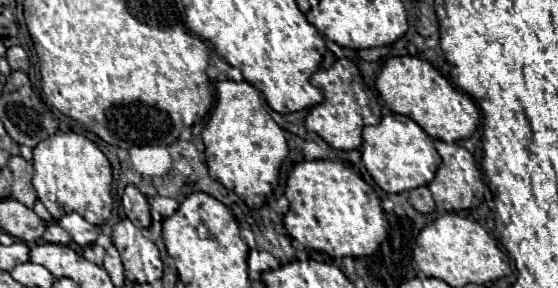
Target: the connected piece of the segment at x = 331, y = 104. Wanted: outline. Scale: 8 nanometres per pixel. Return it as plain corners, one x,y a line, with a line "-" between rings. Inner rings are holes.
336,60
328,70
318,70
310,84
320,88
324,102
314,106
306,116
306,128
316,132
326,144
336,150
356,150
362,146
362,128
368,124
378,124
381,120
380,105
375,95
368,94
362,76
352,60

